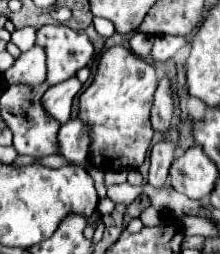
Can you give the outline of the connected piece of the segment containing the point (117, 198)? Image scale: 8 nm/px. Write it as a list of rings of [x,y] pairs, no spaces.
[[[124,182],[124,184],[110,186],[110,188],[108,188],[108,198],[114,200],[114,202],[118,202],[118,204],[128,206],[128,204],[132,204],[132,202],[140,196],[140,192],[142,192],[142,188],[130,186],[128,182]]]

